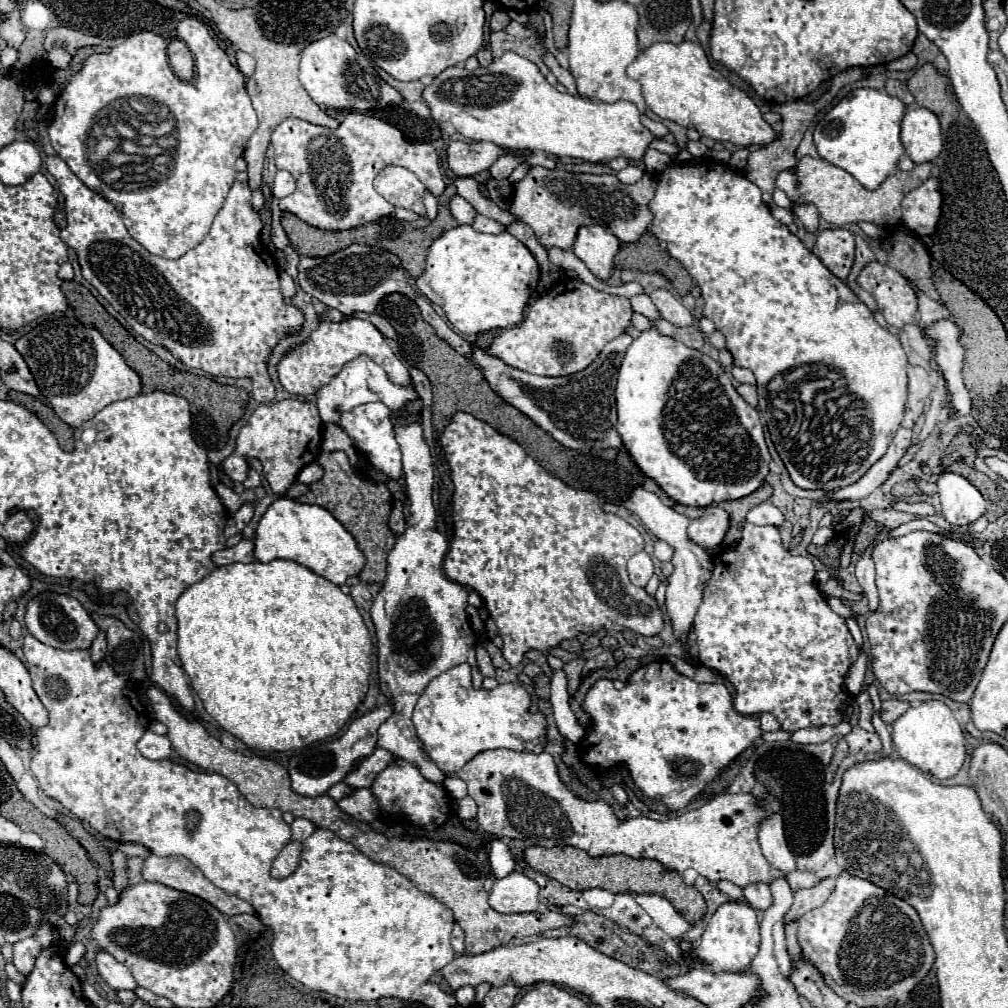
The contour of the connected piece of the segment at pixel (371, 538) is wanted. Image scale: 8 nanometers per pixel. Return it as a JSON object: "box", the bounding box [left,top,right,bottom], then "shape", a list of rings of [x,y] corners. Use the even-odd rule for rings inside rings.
{"box":[299,451,395,583],"shape":[[[343,451],[335,453],[321,453],[317,463],[323,467],[323,477],[309,485],[311,491],[299,497],[301,503],[315,503],[325,507],[333,513],[333,517],[357,539],[359,549],[365,555],[365,565],[359,571],[359,579],[365,583],[383,583],[385,581],[385,565],[387,565],[387,551],[395,545],[395,533],[387,527],[387,519],[391,513],[391,499],[387,499],[389,489],[385,485],[371,485],[361,479],[355,469],[349,465],[349,459]]]}

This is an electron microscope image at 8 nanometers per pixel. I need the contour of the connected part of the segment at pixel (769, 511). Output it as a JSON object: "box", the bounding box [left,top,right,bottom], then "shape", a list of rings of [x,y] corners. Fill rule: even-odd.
{"box":[747,501,785,527],"shape":[[[765,501],[765,503],[759,503],[757,507],[753,507],[749,511],[747,521],[753,523],[753,525],[775,525],[775,527],[781,527],[785,517],[783,517],[783,513],[775,505]]]}

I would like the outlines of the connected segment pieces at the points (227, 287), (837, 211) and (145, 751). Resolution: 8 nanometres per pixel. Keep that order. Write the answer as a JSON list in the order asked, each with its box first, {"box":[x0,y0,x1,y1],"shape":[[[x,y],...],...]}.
[{"box":[45,157,303,403],"shape":[[[47,157],[45,165],[47,171],[57,179],[59,191],[65,197],[67,227],[61,231],[63,243],[75,249],[83,279],[91,283],[113,305],[115,311],[121,313],[121,317],[131,325],[131,333],[175,369],[185,369],[183,365],[187,365],[193,369],[199,367],[209,375],[251,377],[255,385],[255,401],[269,403],[275,395],[275,387],[267,373],[269,351],[287,333],[287,329],[299,329],[303,325],[303,313],[293,305],[285,305],[283,301],[279,291],[279,269],[271,254],[259,243],[261,219],[251,205],[249,183],[233,183],[223,209],[217,213],[201,245],[179,259],[163,259],[143,249],[125,229],[121,213],[107,199],[83,185],[63,159]]]},{"box":[775,157,931,227],"shape":[[[803,157],[797,161],[795,169],[785,169],[777,175],[775,186],[789,197],[791,203],[813,203],[819,209],[819,215],[833,225],[845,225],[845,223],[857,223],[857,221],[871,221],[883,227],[893,227],[901,221],[901,199],[915,187],[919,187],[923,181],[927,181],[931,173],[931,163],[915,165],[913,171],[897,171],[895,175],[887,177],[879,189],[867,191],[861,183],[857,183],[847,171],[813,157]]]},{"box":[137,729,171,759],"shape":[[[147,729],[137,743],[137,749],[147,759],[167,759],[171,755],[171,741],[165,735],[155,735]]]}]

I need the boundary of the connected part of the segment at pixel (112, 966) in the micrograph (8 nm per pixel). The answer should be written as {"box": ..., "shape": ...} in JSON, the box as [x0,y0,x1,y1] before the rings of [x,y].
{"box":[95,951,137,989],"shape":[[[99,951],[97,955],[95,955],[95,963],[97,963],[97,971],[99,971],[99,975],[103,977],[103,981],[109,985],[109,987],[113,987],[113,989],[135,989],[137,987],[137,983],[135,983],[135,979],[133,979],[133,975],[131,975],[131,971],[125,967],[125,965],[121,965],[119,961],[115,961],[115,957],[111,957],[109,953],[105,953],[105,951]]]}

